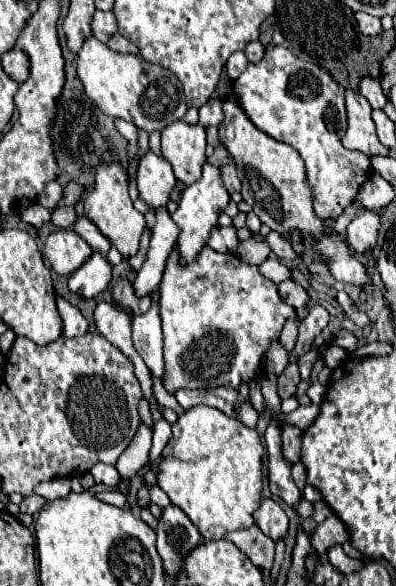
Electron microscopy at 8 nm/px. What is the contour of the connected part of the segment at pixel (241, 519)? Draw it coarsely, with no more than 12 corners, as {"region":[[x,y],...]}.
{"region":[[211,406],[179,414],[157,486],[201,536],[253,526],[263,446]]}

